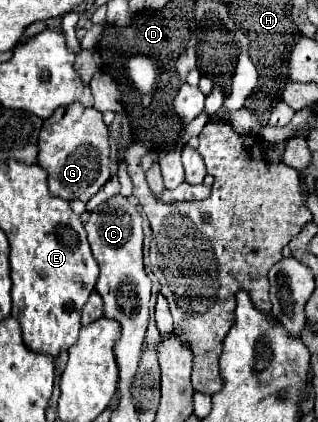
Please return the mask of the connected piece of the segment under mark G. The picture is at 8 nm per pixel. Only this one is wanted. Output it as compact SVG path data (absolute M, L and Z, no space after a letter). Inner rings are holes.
M77 101L71 103L71 107L55 111L41 127L37 163L49 173L51 195L87 203L111 177L111 145L101 113L95 107L85 107Z

